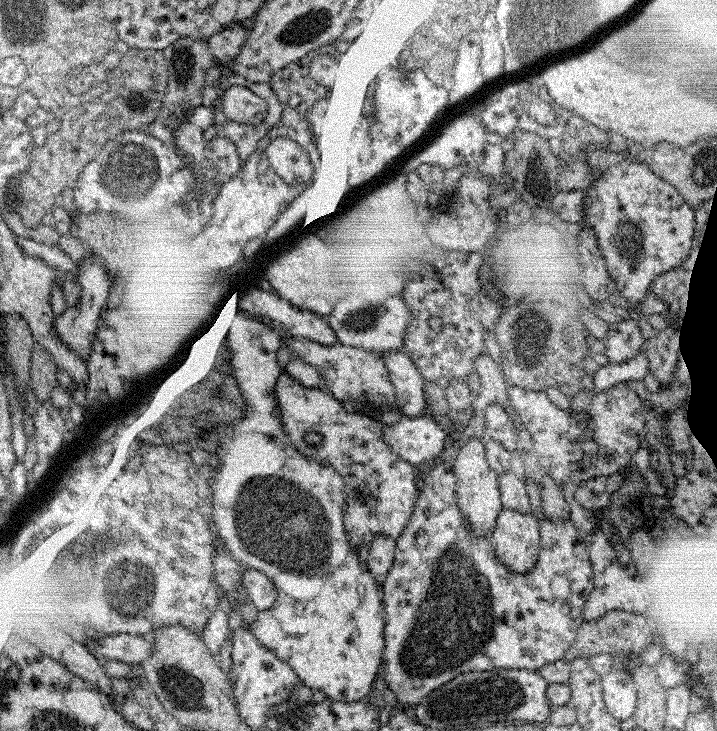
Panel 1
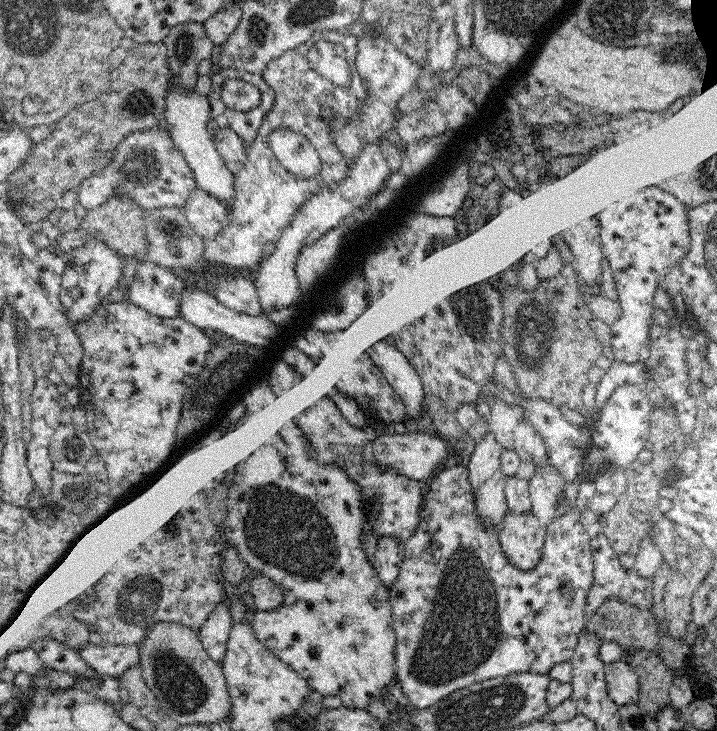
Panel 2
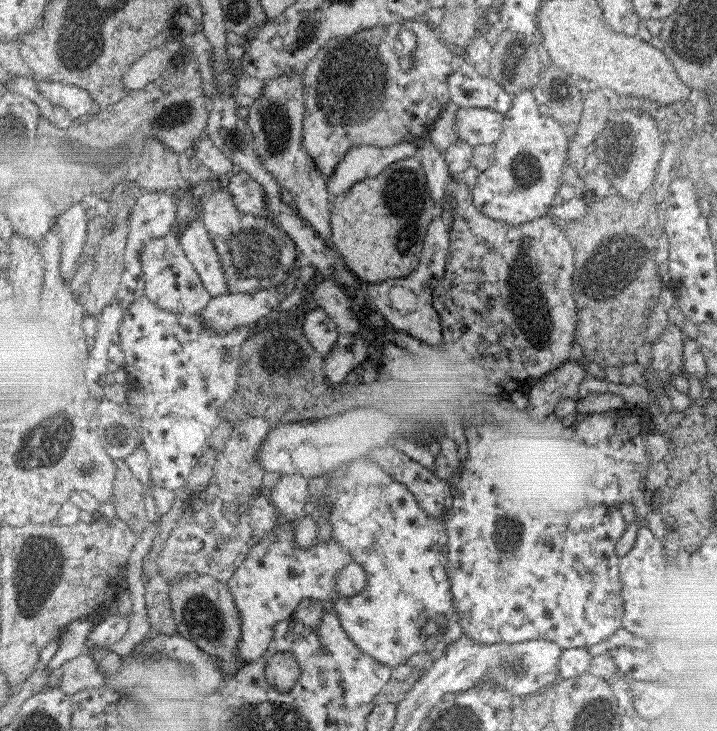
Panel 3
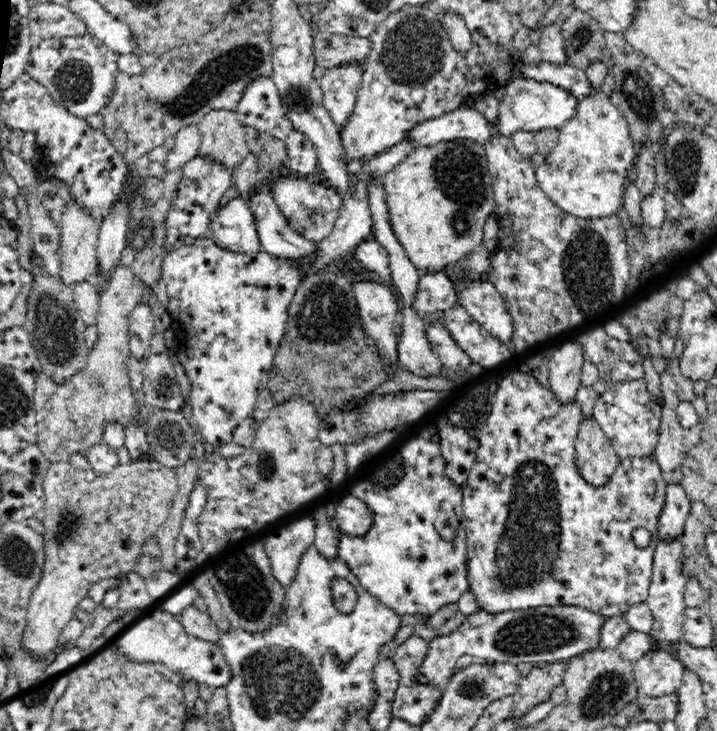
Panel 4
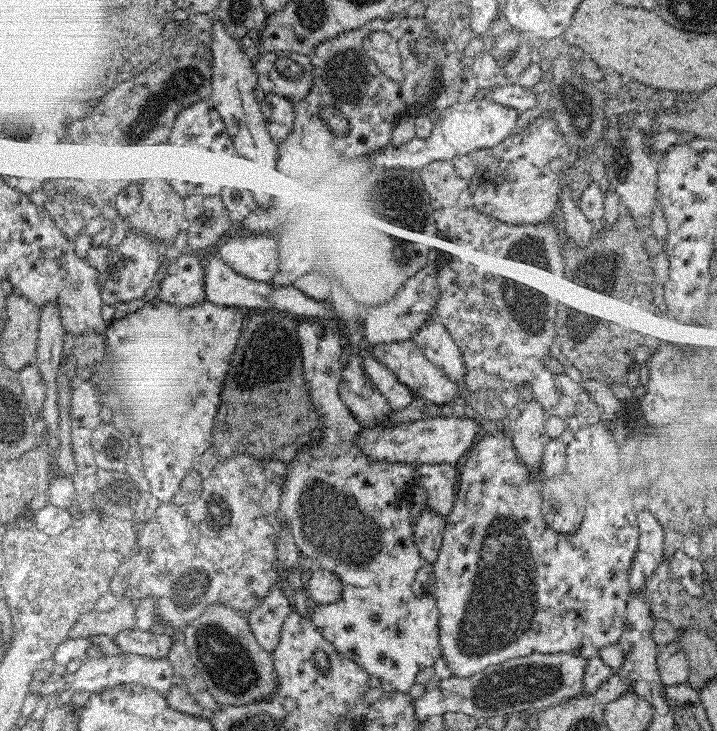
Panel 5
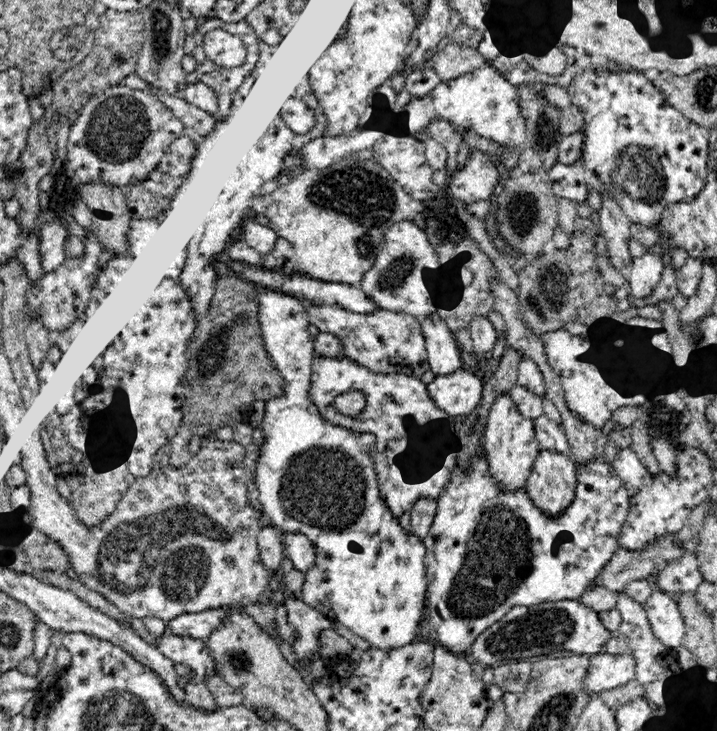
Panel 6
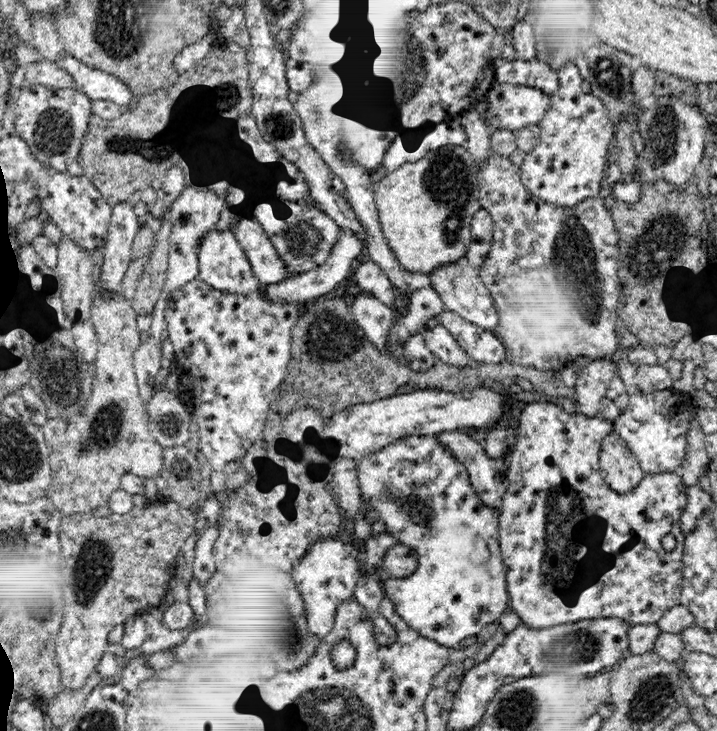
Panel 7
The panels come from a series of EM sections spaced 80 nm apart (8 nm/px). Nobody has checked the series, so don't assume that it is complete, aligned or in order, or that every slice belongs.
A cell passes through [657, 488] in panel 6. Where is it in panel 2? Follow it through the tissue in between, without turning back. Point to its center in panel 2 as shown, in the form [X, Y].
[610, 581]

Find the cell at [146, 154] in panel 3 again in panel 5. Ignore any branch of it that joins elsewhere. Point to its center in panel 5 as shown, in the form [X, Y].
[161, 214]

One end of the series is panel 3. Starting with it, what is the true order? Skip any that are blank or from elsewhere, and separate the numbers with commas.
3, 7, 4, 5, 2, 1, 6

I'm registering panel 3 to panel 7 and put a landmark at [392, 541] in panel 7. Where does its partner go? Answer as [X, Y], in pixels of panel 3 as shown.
[335, 558]

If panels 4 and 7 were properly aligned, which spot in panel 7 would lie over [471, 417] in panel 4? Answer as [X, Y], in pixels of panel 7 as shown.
[499, 449]

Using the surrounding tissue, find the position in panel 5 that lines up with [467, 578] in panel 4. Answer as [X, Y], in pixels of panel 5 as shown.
[442, 638]

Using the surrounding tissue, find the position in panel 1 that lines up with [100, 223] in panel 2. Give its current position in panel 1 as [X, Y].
[91, 226]

